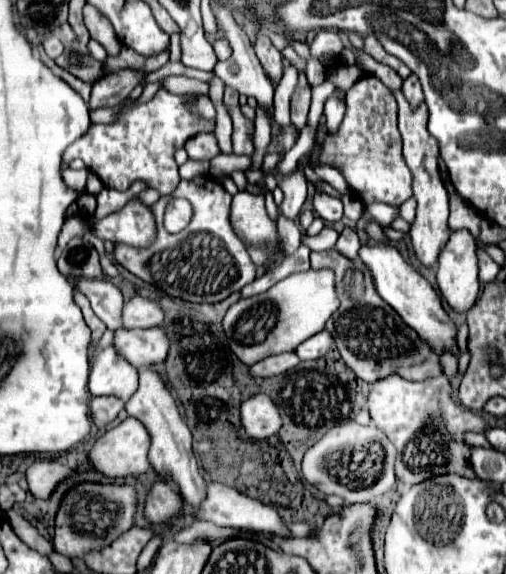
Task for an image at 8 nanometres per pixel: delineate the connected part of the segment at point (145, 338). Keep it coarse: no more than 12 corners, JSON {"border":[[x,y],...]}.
{"border":[[161,327],[115,331],[113,347],[135,367],[163,363]]}

